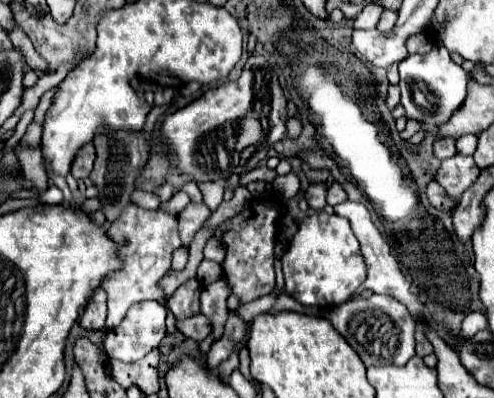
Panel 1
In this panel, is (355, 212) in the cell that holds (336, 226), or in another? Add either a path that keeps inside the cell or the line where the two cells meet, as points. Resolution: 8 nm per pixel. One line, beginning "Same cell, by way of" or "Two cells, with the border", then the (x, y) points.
Two cells, with the border (335, 213), (339, 217), (349, 220), (351, 229), (359, 240), (361, 255), (366, 265), (365, 282), (356, 290), (351, 299)

